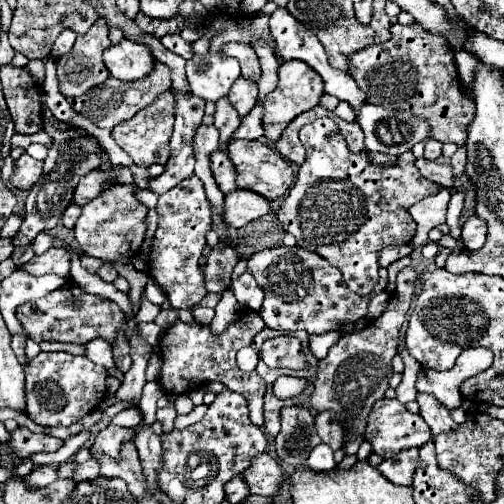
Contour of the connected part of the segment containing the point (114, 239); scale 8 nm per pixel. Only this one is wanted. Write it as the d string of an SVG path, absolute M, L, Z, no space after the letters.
M115 185L101 195L103 201L89 201L83 207L81 217L75 223L75 239L79 245L85 245L85 253L99 257L103 261L115 261L121 257L131 257L131 249L139 249L145 233L145 215L147 207L133 197L133 185Z

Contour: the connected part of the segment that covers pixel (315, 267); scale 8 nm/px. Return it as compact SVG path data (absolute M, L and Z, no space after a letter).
M271 247L253 253L247 259L247 273L255 277L259 287L265 293L263 307L259 311L261 319L271 329L295 331L305 329L309 335L321 335L327 331L339 331L341 323L355 323L367 315L369 299L387 287L387 269L379 269L379 283L375 289L361 297L347 289L339 269L329 265L327 259L303 247Z

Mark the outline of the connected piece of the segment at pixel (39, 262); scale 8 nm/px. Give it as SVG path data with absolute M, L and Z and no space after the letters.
M53 247L47 253L35 257L35 261L31 259L23 267L35 277L49 275L49 273L55 273L59 277L67 277L69 267L71 267L71 253L67 247Z

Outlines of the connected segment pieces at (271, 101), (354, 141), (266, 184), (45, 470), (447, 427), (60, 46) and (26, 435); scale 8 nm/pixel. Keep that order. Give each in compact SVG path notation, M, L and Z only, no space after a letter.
M285 61L279 67L279 83L273 93L267 95L265 99L265 115L263 115L263 127L265 127L265 137L271 141L277 141L283 133L283 129L301 113L309 111L313 105L319 105L319 99L323 95L323 83L317 71L313 71L307 63L301 61Z
M337 119L337 127L339 127L341 135L345 137L345 141L347 141L351 151L361 151L363 149L363 131L355 121L345 123L343 119Z
M233 139L227 147L229 151L229 157L233 159L233 165L237 167L237 185L241 189L249 189L249 191L257 191L259 195L265 195L267 199L277 199L279 195L283 195L295 175L293 175L293 165L283 159L275 149L271 149L267 143L255 139L255 141L249 141L249 139Z
M39 465L27 475L27 483L31 487L47 487L57 479L57 467L51 465Z
M417 393L417 403L421 407L419 413L425 419L425 423L429 425L429 429L431 429L433 435L457 429L457 423L451 419L449 409L441 407L441 403L437 403L437 399L431 399L431 395Z
M69 29L61 31L61 35L55 39L55 45L53 45L51 55L53 55L53 57L61 57L61 55L69 53L71 47L73 47L73 43L75 43L75 37L77 37L75 31L69 31Z
M17 427L15 431L11 431L11 451L15 451L19 459L31 457L39 451L57 451L63 443L65 441L59 437L37 435L31 433L27 427Z

